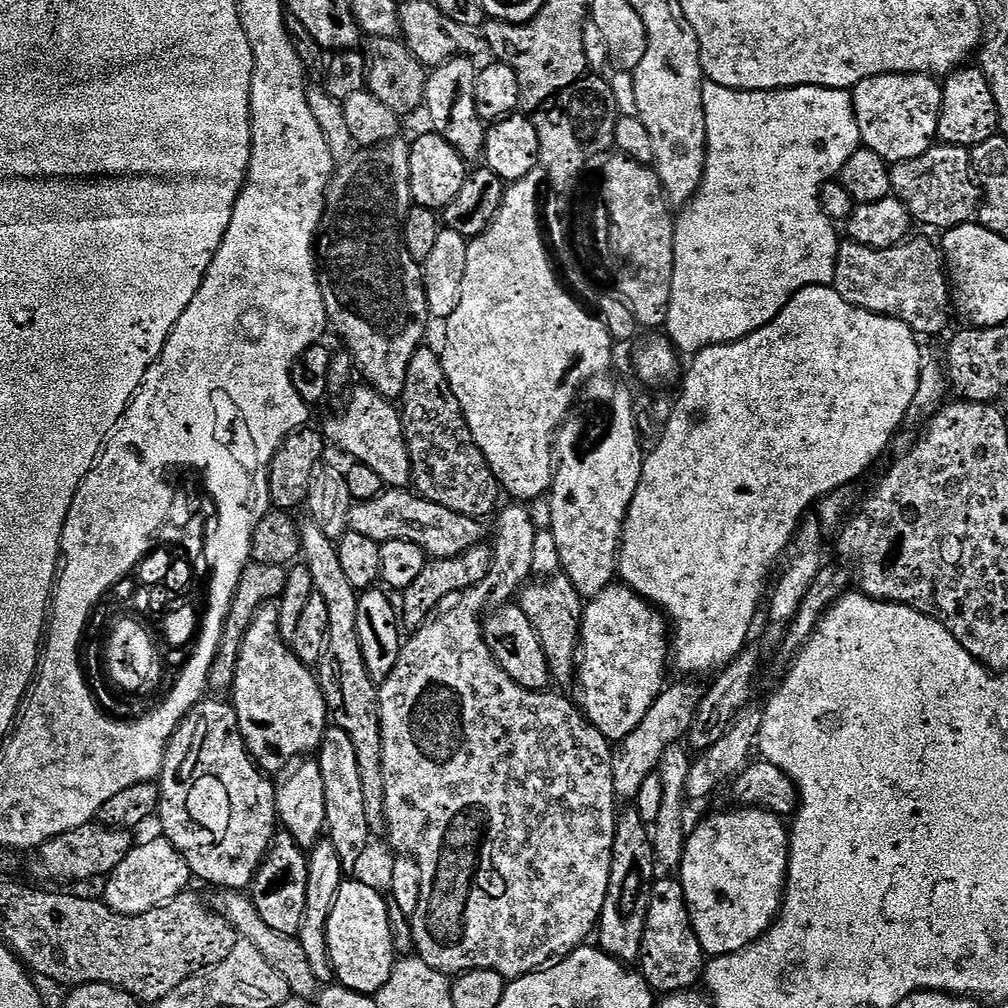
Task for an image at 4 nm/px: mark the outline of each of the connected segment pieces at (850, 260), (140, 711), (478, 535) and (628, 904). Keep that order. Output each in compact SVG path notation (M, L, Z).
M912 238L899 247L872 249L845 239L838 250L834 287L846 302L906 322L921 337L936 336L948 324L950 285L946 265L941 249L928 240Z
M172 528L169 533L155 536L151 539L151 545L145 553L140 553L138 564L132 570L122 572L117 576L116 580L110 583L110 590L100 592L100 596L96 597L89 613L85 615L85 625L83 626L83 636L79 639L79 650L81 653L80 669L82 670L82 682L84 686L90 690L90 694L94 696L94 704L96 704L96 712L100 716L106 716L112 724L125 724L125 726L134 726L145 720L149 713L155 712L163 704L166 704L176 692L178 679L184 677L184 672L188 670L196 651L200 649L200 643L203 640L202 631L208 622L208 615L212 613L212 580L214 578L214 560L212 559L206 547L202 550L202 554L194 554L186 542L190 540L189 529Z
M388 488L378 498L353 503L348 518L351 531L365 535L376 544L399 540L414 542L414 546L422 546L422 550L434 560L454 558L466 550L477 547L484 536L484 528L480 524L483 523L475 516L446 510L446 506L438 506L425 496L402 488Z
M634 806L625 807L617 817L614 846L612 847L610 885L606 901L597 924L596 939L604 952L627 964L640 959L642 938L645 937L646 918L649 912L650 894L658 872L649 827L642 822Z

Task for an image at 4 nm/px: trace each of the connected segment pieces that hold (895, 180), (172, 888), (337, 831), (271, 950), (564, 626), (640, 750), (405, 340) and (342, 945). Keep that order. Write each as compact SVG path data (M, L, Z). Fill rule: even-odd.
M937 143L926 154L918 158L910 158L901 164L891 165L892 170L892 196L905 204L911 219L918 225L929 224L932 228L947 230L956 228L959 224L969 223L979 213L982 203L982 188L972 177L974 161L969 149L960 148L957 144Z
M163 838L137 843L118 862L118 866L106 878L108 884L102 893L102 899L112 912L137 916L146 914L155 908L161 908L176 896L180 896L193 883L194 877L186 858L171 842Z
M332 726L320 743L318 763L322 770L322 786L326 786L326 829L327 839L332 841L334 850L338 850L338 858L346 870L352 870L356 861L362 856L369 842L370 833L366 822L366 802L362 798L362 774L358 774L358 757L354 755L354 742L346 735L346 730Z
M216 890L213 893L210 906L218 915L226 918L226 922L230 922L239 939L249 940L254 946L258 946L258 950L262 950L262 956L266 958L266 962L270 962L270 966L274 966L274 970L278 970L278 974L286 978L289 993L296 998L315 997L320 983L314 976L310 962L307 961L307 955L303 952L300 940L290 934L281 934L279 930L270 930L262 914L258 914L251 895L240 890Z
M563 574L529 582L520 589L518 603L526 618L530 618L530 626L538 634L538 642L542 642L542 650L546 654L548 674L562 687L573 687L578 676L578 653L580 650L580 620L584 617L585 601L579 590Z
M669 683L654 702L654 706L650 706L646 718L642 718L640 725L626 739L615 745L612 754L614 790L621 801L635 801L642 782L646 782L646 778L650 778L650 774L659 769L666 746L683 741L687 737L696 717L701 695L701 689L696 689L692 684Z
M397 138L388 141L387 144L378 144L375 148L360 148L353 151L337 167L332 183L328 186L328 195L324 198L324 217L320 219L322 231L318 236L318 256L322 261L318 268L318 275L331 331L333 333L336 331L344 339L343 347L352 356L355 371L359 375L360 372L364 375L363 383L393 402L399 401L404 395L406 370L410 370L410 358L414 358L414 354L425 343L424 331L428 328L428 322L430 323L427 294L424 289L424 269L421 261L415 260L404 244L404 221L409 209L413 206L412 191L410 190L410 162L408 161L409 147L407 139L404 141L403 138Z
M345 879L338 890L334 910L330 910L328 949L339 987L365 994L375 994L384 989L398 955L392 945L387 902L379 891L364 886L356 879Z

